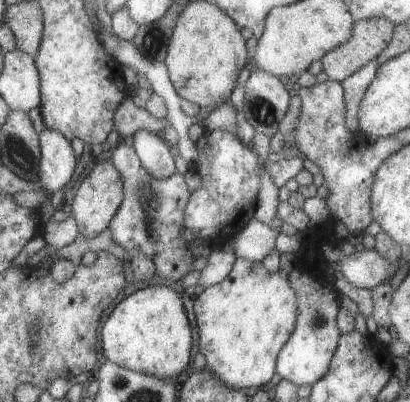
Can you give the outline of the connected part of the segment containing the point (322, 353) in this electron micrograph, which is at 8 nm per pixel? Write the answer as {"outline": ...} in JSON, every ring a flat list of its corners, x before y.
{"outline":[[296,263,286,276,297,296,297,317,293,333,276,357,275,372,296,386,313,385,326,374,341,335,335,321,339,309,337,295,335,291,320,286,311,267,303,268]]}

